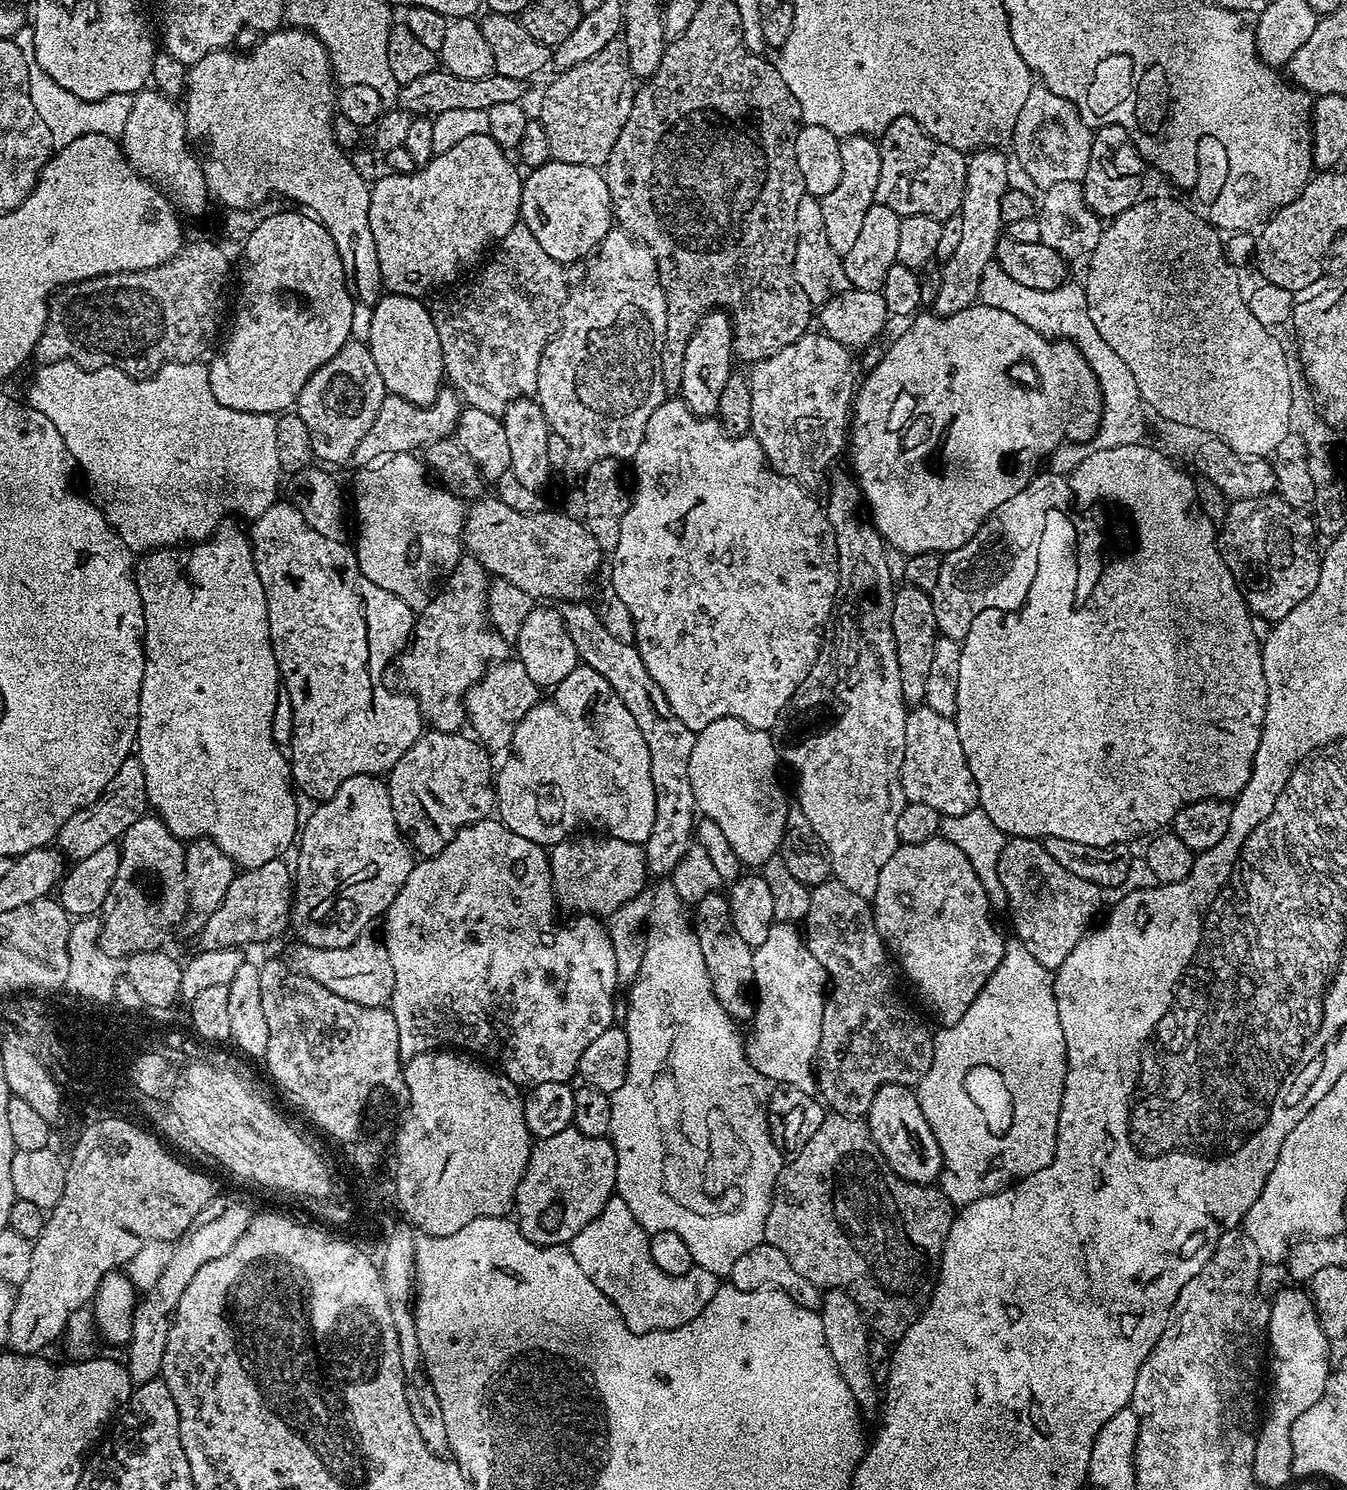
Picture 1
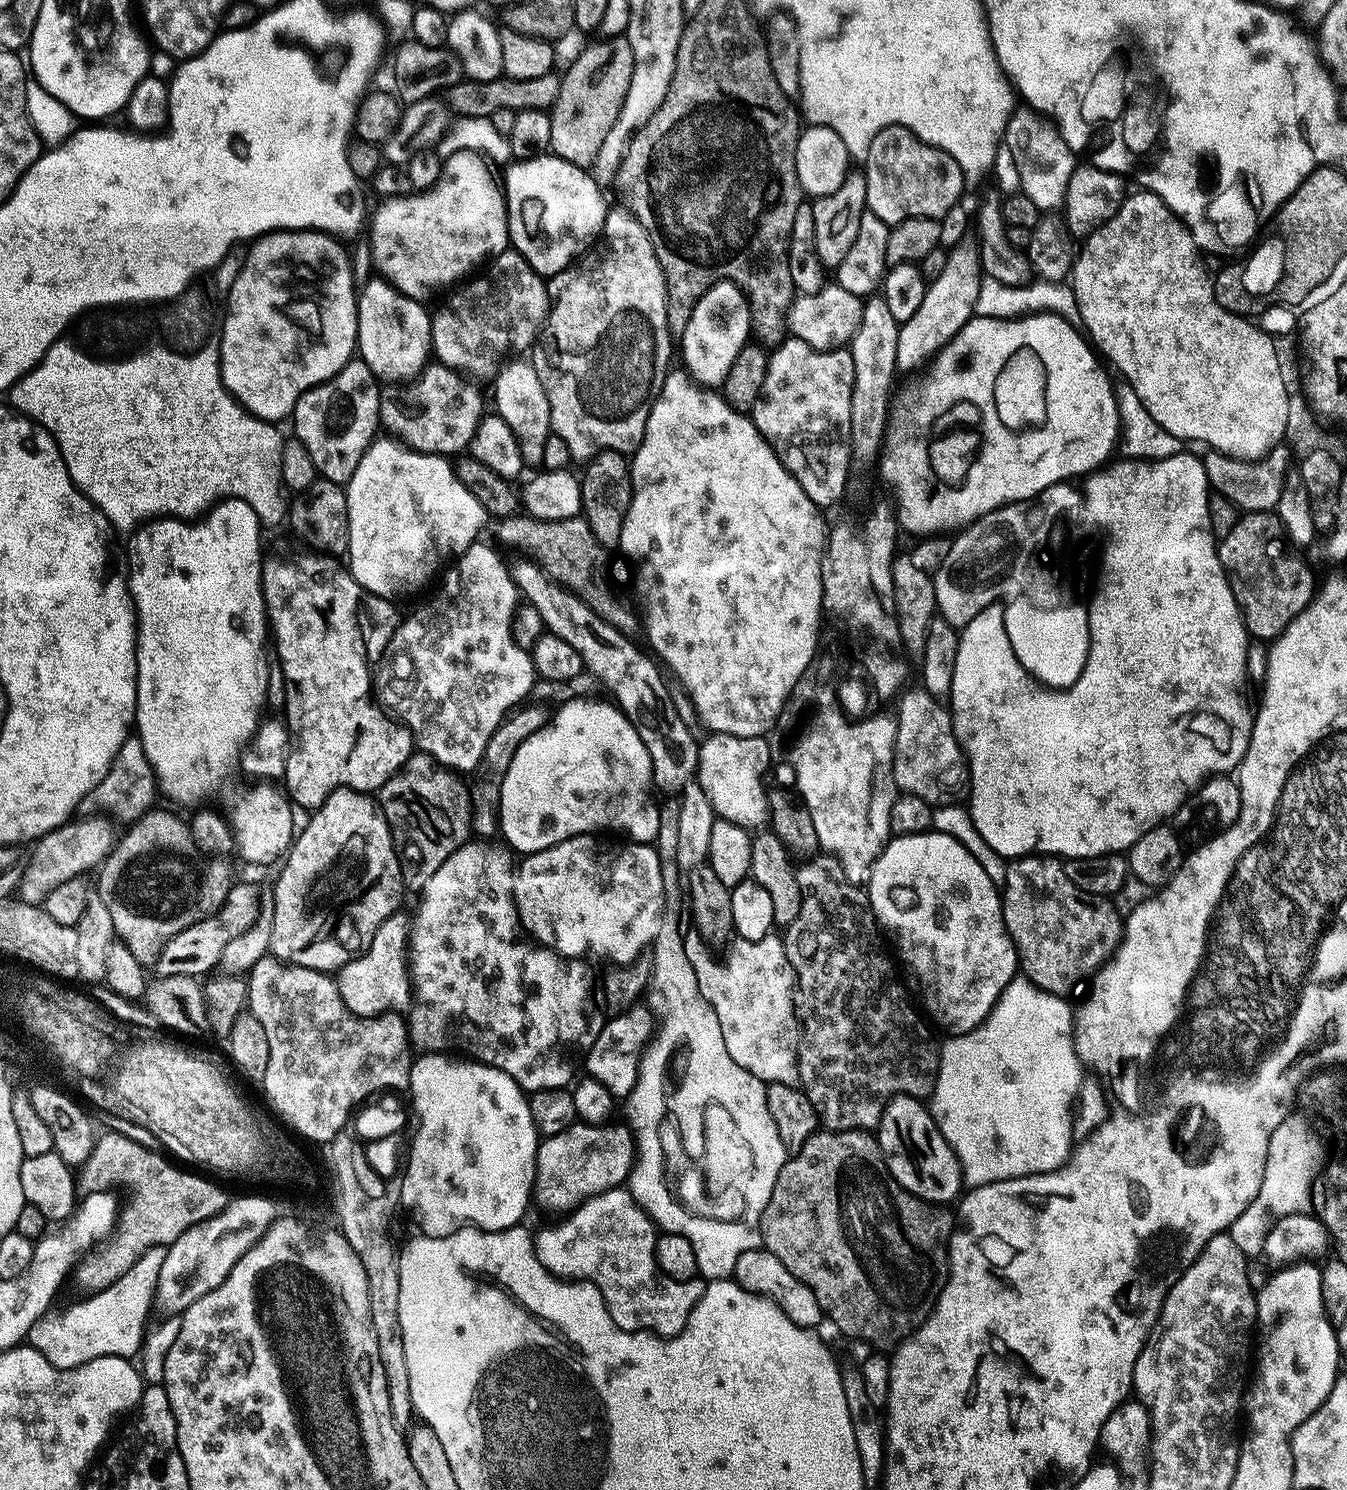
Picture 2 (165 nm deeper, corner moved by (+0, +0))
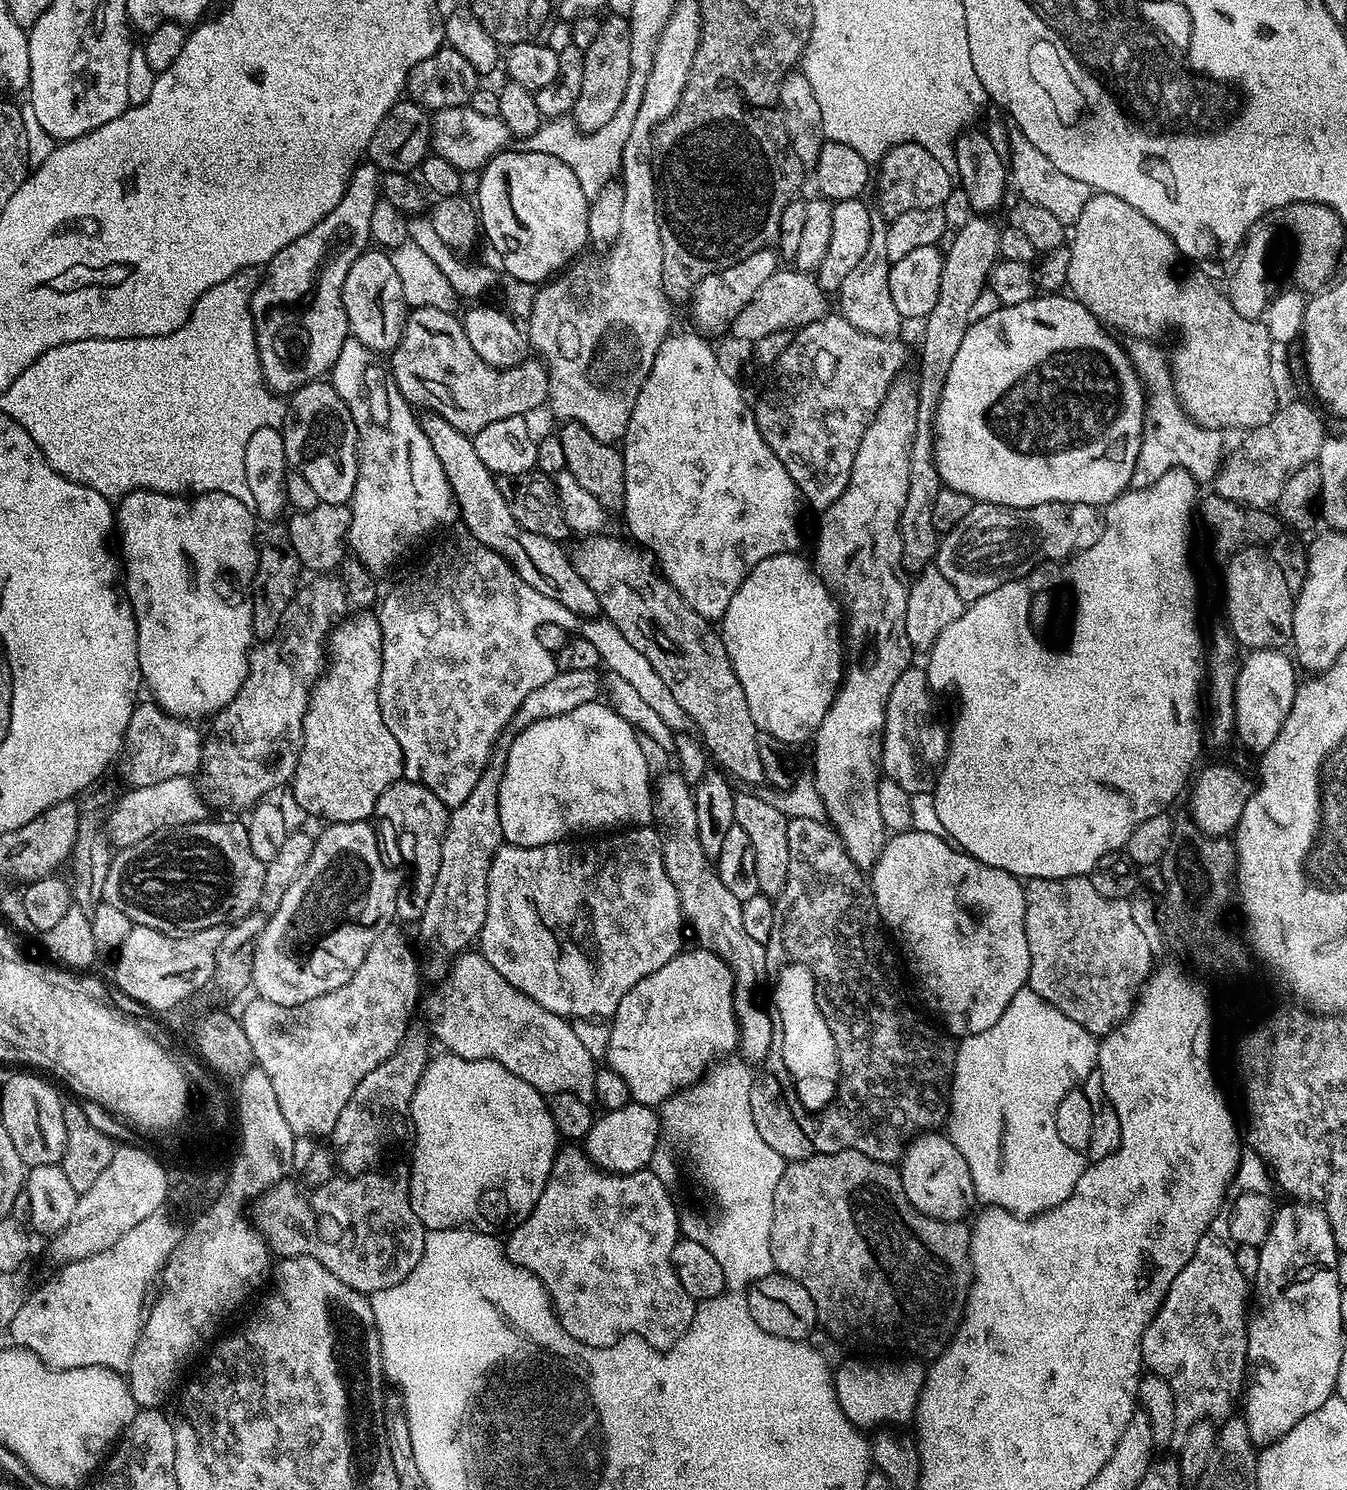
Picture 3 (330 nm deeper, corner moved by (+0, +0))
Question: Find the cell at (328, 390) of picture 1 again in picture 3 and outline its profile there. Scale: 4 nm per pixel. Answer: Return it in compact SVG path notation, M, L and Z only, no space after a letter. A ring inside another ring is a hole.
M313 382L291 393L282 420L285 457L310 482L322 504L348 504L355 494L357 435L348 403L331 382Z

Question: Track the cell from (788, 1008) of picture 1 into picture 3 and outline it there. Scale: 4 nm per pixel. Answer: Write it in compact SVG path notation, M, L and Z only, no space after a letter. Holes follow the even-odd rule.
M679 774L663 775L659 782L654 792L654 820L660 833L664 869L670 882L674 882L680 911L687 927L689 924L696 935L695 943L715 952L732 972L732 1010L738 1029L738 1053L742 1059L756 1064L766 1059L768 1051L774 1048L774 1016L764 1009L764 1000L760 997L764 992L764 979L770 971L768 949L742 930L742 902L722 886L698 842L698 814L693 789Z

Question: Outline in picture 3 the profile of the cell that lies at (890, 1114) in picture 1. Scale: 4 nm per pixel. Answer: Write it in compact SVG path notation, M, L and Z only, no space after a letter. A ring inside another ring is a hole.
M924 1130L915 1138L907 1141L903 1156L898 1161L898 1171L902 1178L902 1190L906 1190L906 1198L910 1198L912 1205L922 1214L939 1220L965 1219L964 1215L978 1204L978 1197L974 1190L974 1178L970 1178L970 1166L966 1166L966 1158L958 1154L958 1150L947 1135L936 1130Z

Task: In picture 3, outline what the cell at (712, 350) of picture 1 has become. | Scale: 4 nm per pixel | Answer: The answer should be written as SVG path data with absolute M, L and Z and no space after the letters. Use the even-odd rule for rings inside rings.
M763 248L750 254L750 258L742 258L742 262L738 262L734 266L723 268L702 278L702 282L696 287L690 301L692 316L696 319L697 326L701 328L697 329L708 338L722 335L727 328L729 331L735 325L738 314L742 314L742 310L746 310L750 298L754 298L754 294L758 294L762 282L766 282L766 278L770 278L777 272L776 260L778 261L778 256L772 248Z

